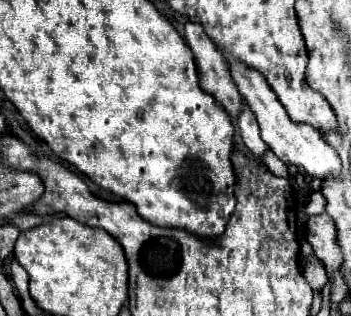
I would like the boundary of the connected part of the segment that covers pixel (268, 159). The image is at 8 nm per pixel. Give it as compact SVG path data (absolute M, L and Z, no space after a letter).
M268 151L268 153L262 157L262 161L264 161L264 165L268 167L268 171L274 173L276 177L284 177L284 179L290 179L290 177L292 177L292 175L288 173L288 167L286 167L272 151Z

